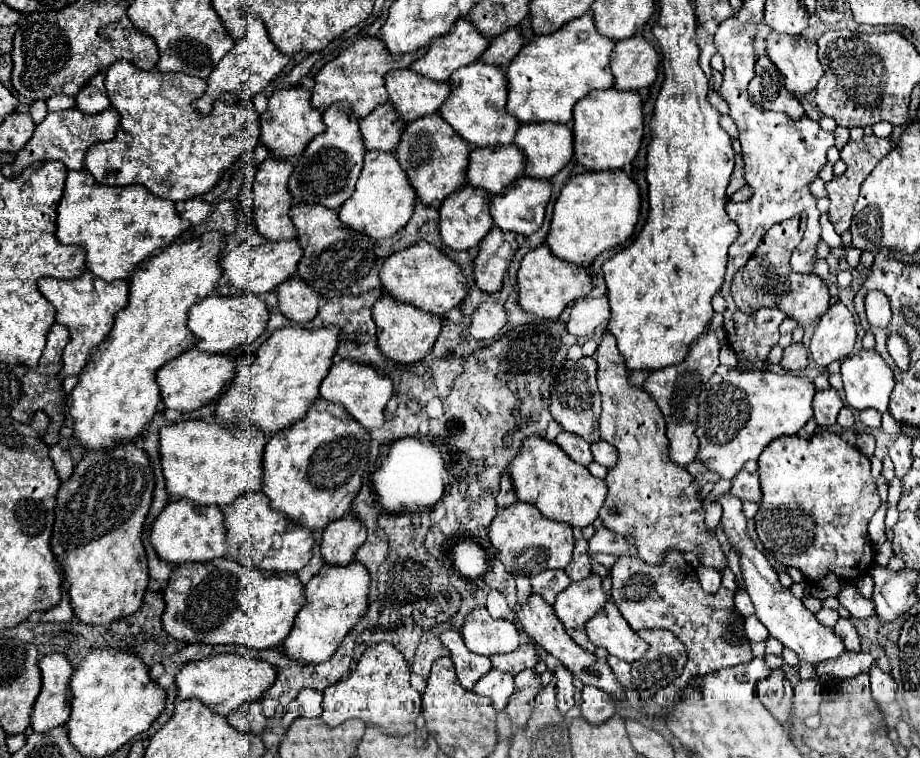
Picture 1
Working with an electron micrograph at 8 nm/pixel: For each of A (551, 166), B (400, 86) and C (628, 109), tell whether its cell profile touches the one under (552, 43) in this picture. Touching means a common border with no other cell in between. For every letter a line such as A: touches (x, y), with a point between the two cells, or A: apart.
A: touches (545, 121)
B: apart
C: touches (584, 97)

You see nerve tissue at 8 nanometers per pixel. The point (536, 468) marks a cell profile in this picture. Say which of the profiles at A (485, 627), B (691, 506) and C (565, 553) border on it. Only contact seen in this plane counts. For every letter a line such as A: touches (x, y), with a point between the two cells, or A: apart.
A: apart
B: touches (605, 496)
C: touches (545, 515)

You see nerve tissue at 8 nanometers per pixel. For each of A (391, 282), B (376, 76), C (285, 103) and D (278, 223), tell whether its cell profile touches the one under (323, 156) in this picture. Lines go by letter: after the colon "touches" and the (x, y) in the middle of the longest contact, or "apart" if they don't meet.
A: apart
B: touches (348, 104)
C: touches (313, 136)
D: touches (287, 184)

